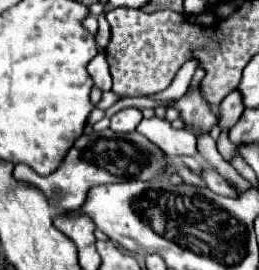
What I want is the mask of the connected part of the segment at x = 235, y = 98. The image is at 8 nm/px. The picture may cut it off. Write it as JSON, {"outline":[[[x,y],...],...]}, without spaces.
{"outline":[[[231,91],[223,103],[221,103],[221,119],[219,119],[219,125],[221,129],[231,129],[235,125],[235,121],[239,121],[241,113],[243,113],[243,97],[239,95],[239,91]]]}

